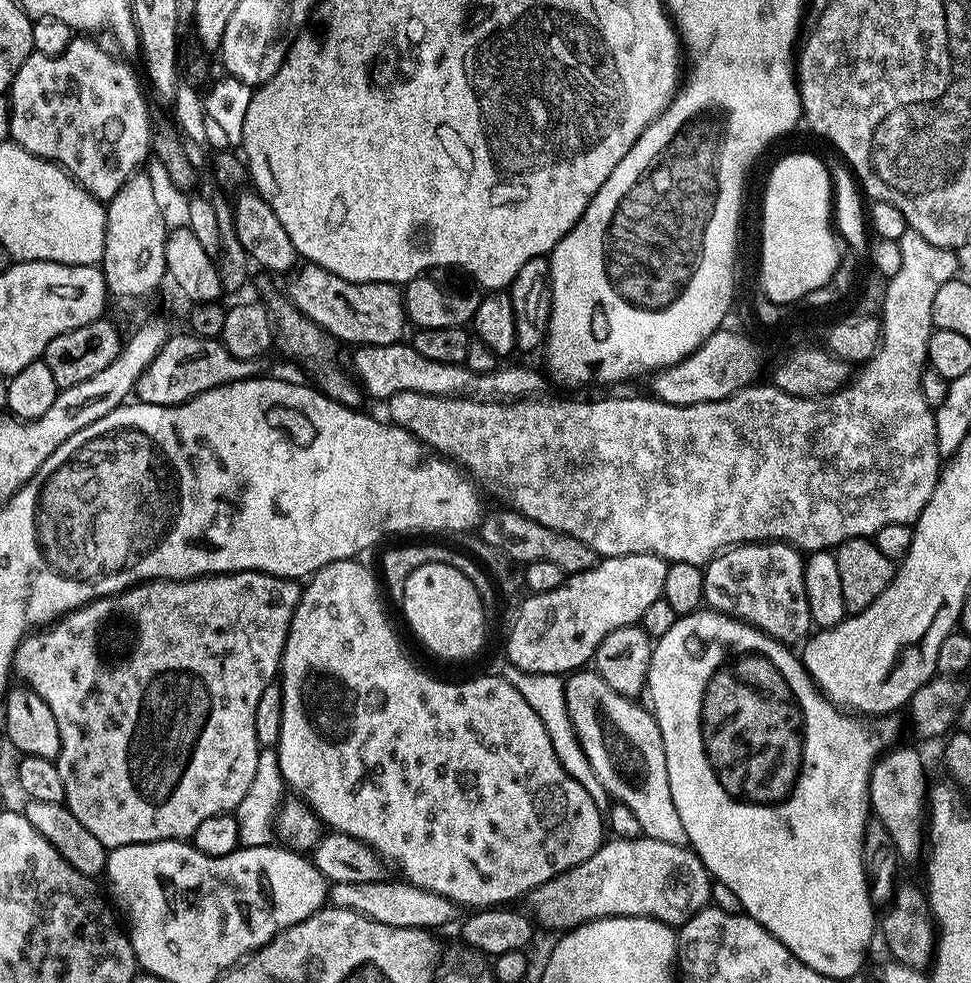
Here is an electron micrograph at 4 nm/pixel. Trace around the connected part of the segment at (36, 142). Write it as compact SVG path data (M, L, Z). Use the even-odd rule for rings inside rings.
M80 34L73 38L70 46L66 46L61 56L33 54L26 58L26 62L22 62L18 74L14 74L10 89L12 113L8 134L11 143L60 165L95 200L107 202L114 198L114 194L118 194L118 190L122 190L124 183L135 172L145 167L152 152L154 123L148 117L145 89L137 69L135 72L127 59L119 55L111 56L96 40L99 39Z

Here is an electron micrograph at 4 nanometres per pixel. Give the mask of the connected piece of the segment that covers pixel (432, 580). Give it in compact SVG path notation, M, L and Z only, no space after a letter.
M449 564L418 566L418 570L406 578L402 603L413 634L434 655L444 660L464 660L483 646L486 610L478 598L478 590L474 590L462 570L454 570Z

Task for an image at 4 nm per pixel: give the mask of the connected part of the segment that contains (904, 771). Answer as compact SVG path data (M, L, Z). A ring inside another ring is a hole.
M893 747L872 768L868 783L868 802L875 819L890 830L896 855L901 861L921 859L926 848L926 801L930 779L924 773L924 760L912 748Z

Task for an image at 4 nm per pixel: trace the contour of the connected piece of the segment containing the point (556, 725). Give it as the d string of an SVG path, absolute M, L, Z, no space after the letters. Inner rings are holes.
M509 662L504 666L505 668L502 669L504 680L510 682L510 686L514 686L514 690L518 690L518 694L522 694L522 698L526 698L526 702L532 707L534 714L538 714L538 718L542 718L542 726L546 726L546 734L550 734L554 754L558 754L558 762L562 762L562 770L566 770L566 774L570 774L570 778L574 778L574 782L582 782L582 786L586 786L590 798L594 798L594 802L601 810L607 809L610 804L608 791L604 789L602 782L598 782L598 774L594 774L594 766L590 766L582 746L576 741L576 731L570 722L570 714L566 706L565 677L554 673L532 675L523 672Z

